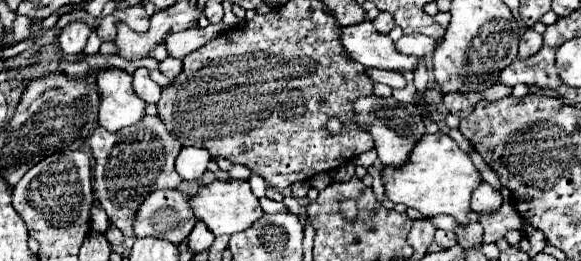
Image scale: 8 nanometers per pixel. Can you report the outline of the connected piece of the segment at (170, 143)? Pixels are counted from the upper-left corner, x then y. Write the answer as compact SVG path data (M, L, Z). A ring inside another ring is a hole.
M145 115L139 123L121 129L119 133L107 133L103 127L97 127L89 139L89 147L95 155L95 197L103 205L109 221L119 227L125 237L135 237L135 209L143 199L157 189L173 189L173 185L181 183L181 177L175 171L181 143L167 133L159 117Z

